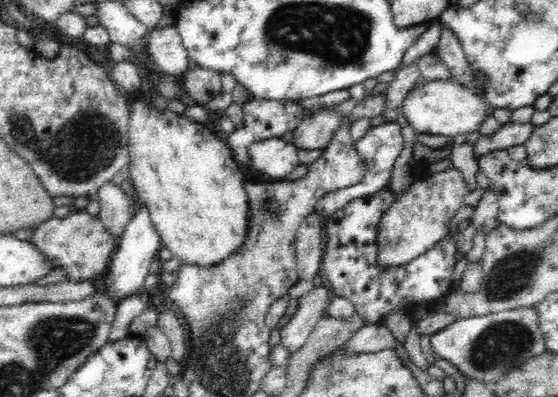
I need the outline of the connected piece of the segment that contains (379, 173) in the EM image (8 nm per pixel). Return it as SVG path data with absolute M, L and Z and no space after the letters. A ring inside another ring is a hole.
M402 121L383 123L380 126L371 127L362 138L355 141L355 148L359 156L365 161L367 170L363 179L358 184L353 184L347 189L334 191L319 199L316 204L316 211L324 218L335 214L339 208L349 204L351 200L357 200L360 197L371 196L379 190L389 189L391 182L391 170L393 163L397 160L401 150L403 150L403 137L401 137Z

